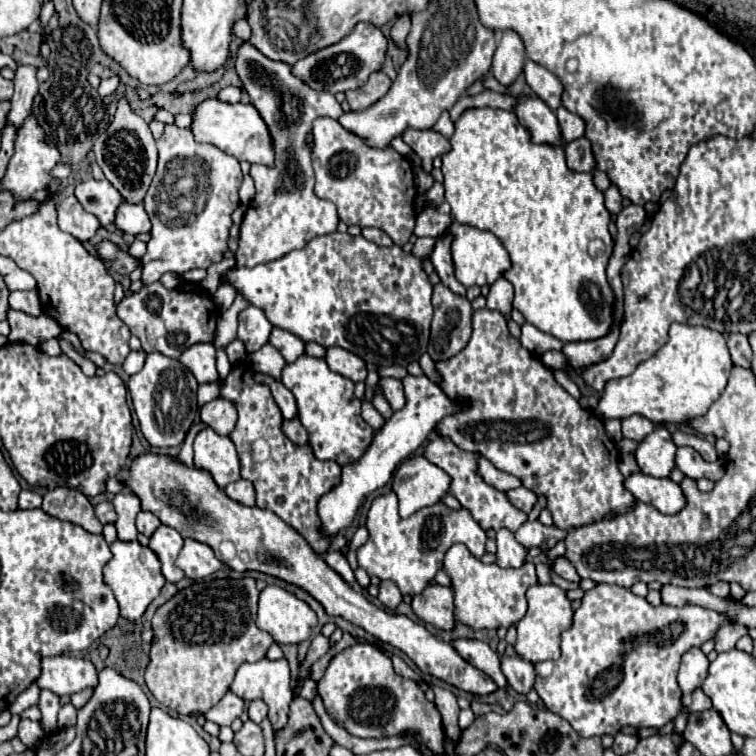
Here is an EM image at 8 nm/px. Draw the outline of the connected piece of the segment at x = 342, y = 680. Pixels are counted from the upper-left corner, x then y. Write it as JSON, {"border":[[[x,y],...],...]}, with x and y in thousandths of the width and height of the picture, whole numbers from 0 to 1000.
{"border":[[[491,851],[459,856],[435,877],[427,898],[419,906],[435,948],[470,975],[522,975],[536,967],[549,967],[560,985],[575,999],[586,999],[589,964],[575,930],[565,927],[562,917],[544,898],[533,898],[520,888],[517,872]]]}

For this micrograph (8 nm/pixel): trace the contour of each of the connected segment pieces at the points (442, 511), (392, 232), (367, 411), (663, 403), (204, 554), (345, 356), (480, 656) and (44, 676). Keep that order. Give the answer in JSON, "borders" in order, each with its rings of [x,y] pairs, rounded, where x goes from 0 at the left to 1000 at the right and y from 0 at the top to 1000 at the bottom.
{"borders":[[[[520,649],[493,660],[485,676],[483,697],[488,702],[488,710],[472,726],[475,750],[480,750],[488,761],[520,769],[533,787],[554,787],[565,774],[573,771],[597,721],[612,718],[634,739],[642,731],[644,716],[642,702],[618,673],[599,676],[591,668],[581,665],[549,676],[538,687],[530,687],[525,679],[525,657]]],[[[422,155],[414,165],[414,224],[417,224],[417,258],[446,271],[448,290],[459,298],[499,300],[509,306],[522,324],[536,324],[549,303],[549,261],[544,216],[520,200],[493,197],[472,179],[454,171],[438,155]]],[[[478,528],[478,552],[493,565],[493,567],[501,567],[507,560],[509,560],[509,554],[507,554],[507,549],[491,536],[491,530],[485,530],[485,528]]],[[[890,427],[885,435],[882,454],[869,467],[848,478],[832,499],[811,501],[800,509],[792,533],[787,538],[787,549],[792,549],[795,554],[829,554],[835,549],[848,549],[861,554],[864,560],[906,560],[909,554],[935,546],[940,533],[951,528],[951,522],[962,509],[967,485],[970,485],[967,470],[959,456],[959,446],[951,438],[943,438],[938,433]]],[[[247,713],[234,737],[234,750],[250,766],[269,766],[269,763],[282,761],[292,750],[292,742],[284,737],[284,731],[276,721]]],[[[433,459],[430,467],[430,478],[435,483],[438,491],[464,501],[464,504],[483,504],[485,499],[485,488],[483,488],[483,478],[478,472],[472,472],[470,467],[459,464],[459,462],[448,462],[448,459]]],[[[607,845],[599,851],[604,864],[618,874],[623,877],[626,882],[631,882],[634,888],[639,888],[642,893],[647,893],[660,911],[668,911],[671,909],[671,898],[665,896],[663,890],[663,882],[660,882],[660,872],[657,872],[657,864],[639,848],[626,848],[626,845]]],[[[73,866],[73,869],[60,869],[54,880],[57,888],[49,898],[49,906],[75,919],[97,919],[115,909],[131,906],[128,885],[118,872]]]]}

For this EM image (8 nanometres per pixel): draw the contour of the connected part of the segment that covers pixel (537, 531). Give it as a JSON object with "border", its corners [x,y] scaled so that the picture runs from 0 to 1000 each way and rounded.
{"border":[[[694,689],[684,702],[681,713],[692,724],[716,724],[716,726],[729,726],[737,716],[745,716],[751,701],[739,700],[739,697],[724,697],[716,689]]]}

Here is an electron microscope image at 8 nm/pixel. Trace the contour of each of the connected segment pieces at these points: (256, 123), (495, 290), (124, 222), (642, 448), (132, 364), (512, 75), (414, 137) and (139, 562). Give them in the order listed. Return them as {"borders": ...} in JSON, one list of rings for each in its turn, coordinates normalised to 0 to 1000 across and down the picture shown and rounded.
{"borders":[[[[290,131],[269,134],[261,147],[255,149],[255,165],[253,173],[258,179],[258,187],[263,189],[279,189],[287,197],[292,197],[300,205],[308,205],[313,213],[327,216],[343,216],[343,218],[364,218],[364,200],[358,197],[358,176],[343,152],[343,147],[327,136],[292,136]]],[[[660,366],[647,382],[644,409],[655,409],[665,417],[673,417],[676,401],[679,401],[679,377],[668,366]]],[[[160,269],[160,274],[155,276],[155,290],[152,298],[173,311],[184,311],[184,308],[197,308],[200,306],[200,292],[194,287],[194,279],[189,276],[189,271],[173,271],[173,269]]],[[[869,565],[845,586],[840,604],[853,628],[885,631],[893,618],[893,599],[896,589],[890,586],[885,567]]],[[[173,464],[171,472],[163,480],[163,491],[168,496],[176,496],[176,493],[181,493],[189,485],[189,478],[192,478],[192,467],[189,464]]],[[[676,38],[663,41],[652,73],[652,89],[649,89],[652,99],[663,112],[673,112],[692,94],[692,86],[694,86],[694,62],[689,49]]],[[[538,171],[533,176],[533,187],[552,202],[562,226],[573,224],[575,208],[581,208],[581,205],[591,202],[591,197],[597,197],[594,184],[589,184],[583,176],[575,176],[573,171],[565,171],[565,173]]],[[[152,716],[147,718],[147,731],[147,742],[136,750],[136,769],[152,784],[152,792],[157,798],[157,813],[171,821],[181,821],[189,816],[192,806],[210,787],[218,771],[218,763],[213,761],[213,745],[205,731],[197,724],[184,721],[184,716]]]]}

